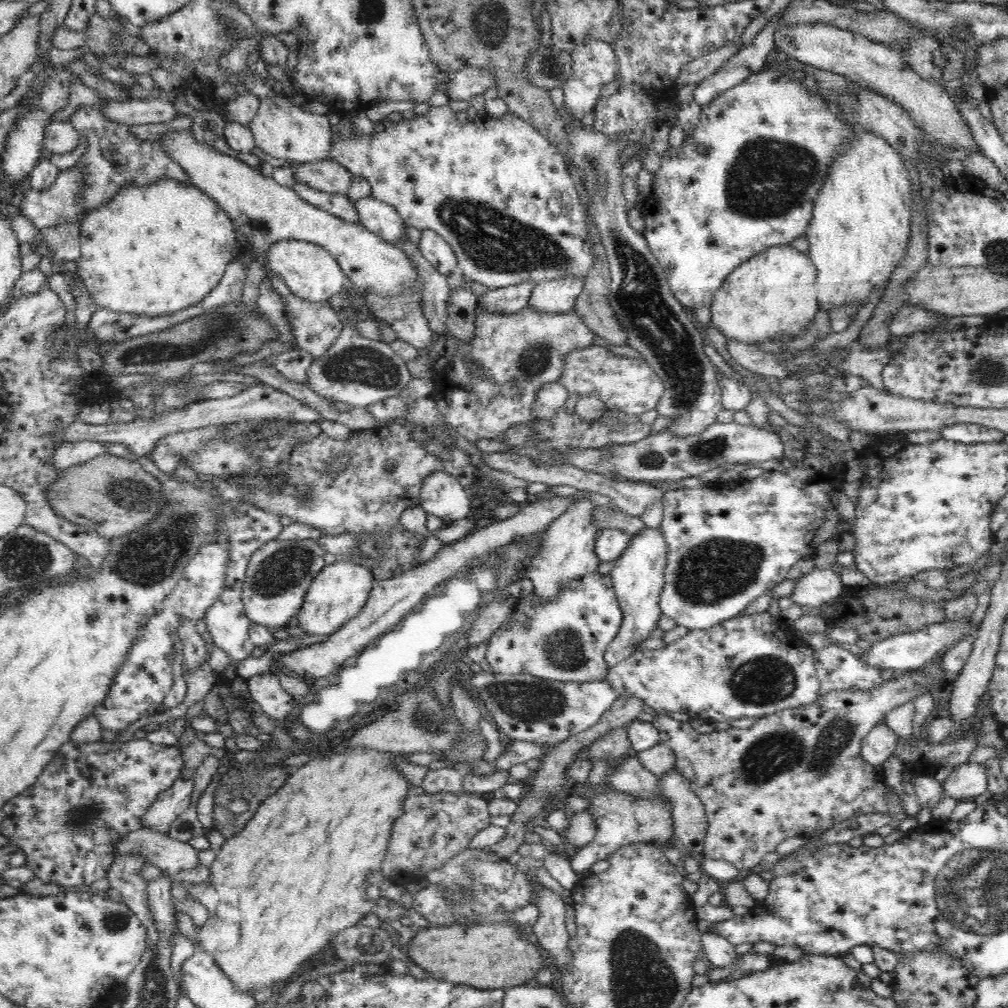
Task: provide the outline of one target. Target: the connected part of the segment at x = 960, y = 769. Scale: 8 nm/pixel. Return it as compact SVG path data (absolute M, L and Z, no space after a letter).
M964 763L957 766L941 784L943 794L955 800L968 800L984 795L988 788L986 771L982 763Z

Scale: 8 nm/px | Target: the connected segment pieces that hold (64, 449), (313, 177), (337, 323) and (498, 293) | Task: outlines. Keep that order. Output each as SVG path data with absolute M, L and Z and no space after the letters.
M83 440L78 442L60 442L49 456L52 466L65 471L71 466L87 463L100 455L108 453L102 442Z
M332 159L299 164L294 168L295 181L307 184L320 192L348 194L353 176L340 163Z
M266 262L265 268L272 289L276 291L282 299L284 313L286 313L286 319L288 319L291 331L295 336L296 346L308 351L315 361L315 358L318 358L326 349L329 349L330 346L335 343L335 340L341 333L343 327L341 314L337 313L328 301L314 302L296 296L296 294L292 293L288 286L286 286L284 279L280 278L280 275L270 269L268 262Z
M526 281L502 288L489 288L478 298L477 309L486 309L493 313L515 313L528 307L528 300L537 284Z

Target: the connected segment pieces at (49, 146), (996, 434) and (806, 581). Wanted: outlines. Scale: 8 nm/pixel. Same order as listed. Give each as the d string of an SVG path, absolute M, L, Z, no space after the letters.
M52 121L43 136L43 148L53 154L66 154L78 148L80 135L75 126L68 121Z
M956 423L941 430L941 438L962 444L1004 441L1006 433L974 423Z
M816 569L798 579L793 591L792 602L800 606L821 608L822 604L841 596L846 587L842 584L839 571L834 569Z

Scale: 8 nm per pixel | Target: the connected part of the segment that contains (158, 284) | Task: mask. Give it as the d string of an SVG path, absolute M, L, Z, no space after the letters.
M173 179L121 188L82 220L80 244L80 258L75 260L76 276L84 281L96 304L112 312L148 317L175 314L204 300L218 286L226 267L240 251L228 213L194 184L188 186Z

